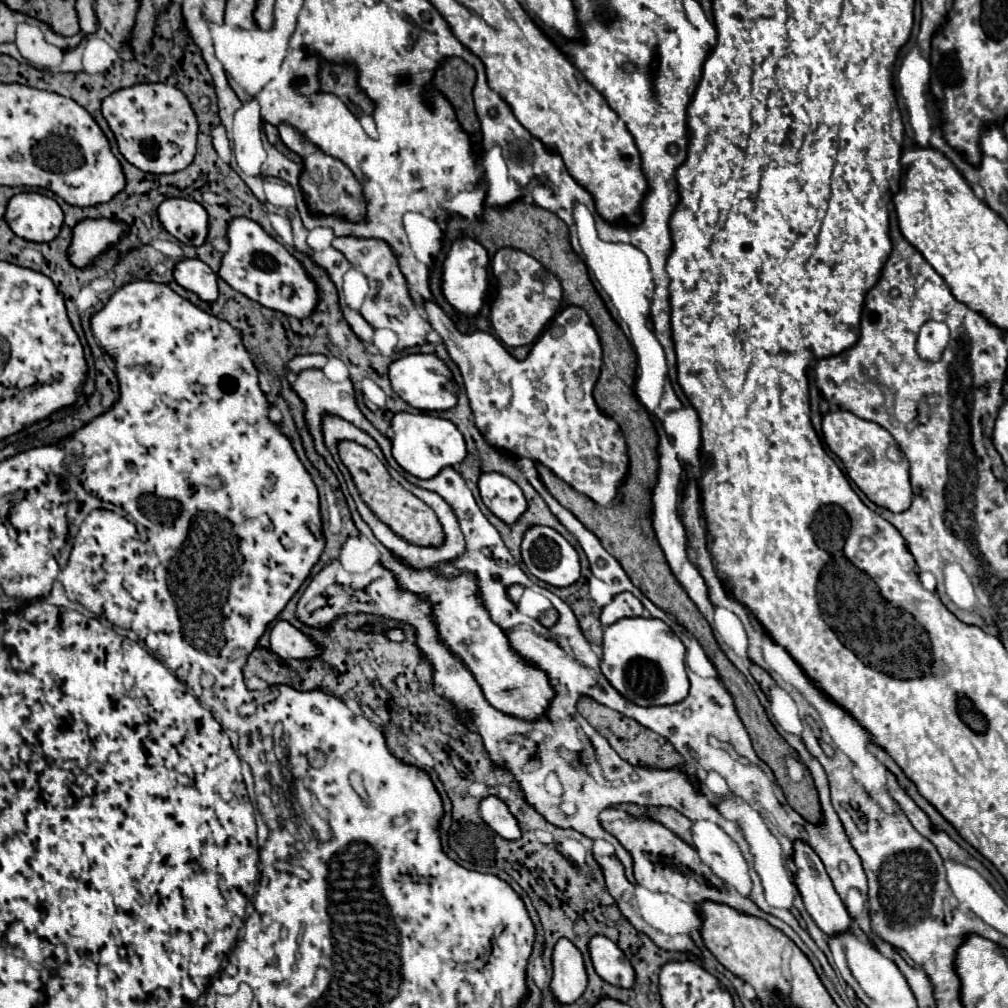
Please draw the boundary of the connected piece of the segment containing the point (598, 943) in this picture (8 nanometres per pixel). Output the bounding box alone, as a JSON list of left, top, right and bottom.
[590,936,634,988]

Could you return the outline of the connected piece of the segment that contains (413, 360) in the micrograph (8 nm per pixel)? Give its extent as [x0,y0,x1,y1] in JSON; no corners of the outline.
[390,354,458,412]

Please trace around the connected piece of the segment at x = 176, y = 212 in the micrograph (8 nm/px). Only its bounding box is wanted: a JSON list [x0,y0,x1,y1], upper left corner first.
[158,198,208,246]

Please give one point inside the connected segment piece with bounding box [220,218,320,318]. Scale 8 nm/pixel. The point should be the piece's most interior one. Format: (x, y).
(256, 265)

